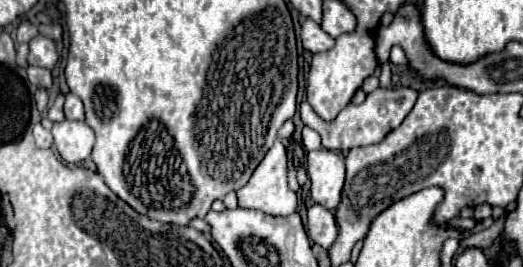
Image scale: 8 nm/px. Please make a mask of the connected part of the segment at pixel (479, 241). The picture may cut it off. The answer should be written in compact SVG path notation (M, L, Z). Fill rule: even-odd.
M504 215L488 229L480 231L480 233L474 233L470 239L463 239L460 241L460 246L464 248L478 247L478 249L486 249L490 247L498 237L500 237L500 231L502 231L502 223L504 223Z

